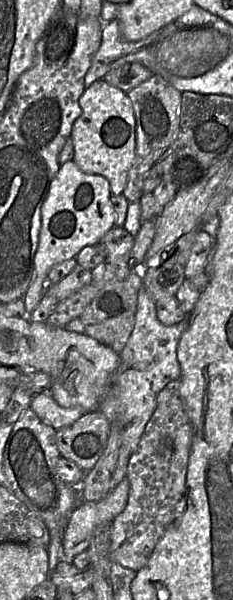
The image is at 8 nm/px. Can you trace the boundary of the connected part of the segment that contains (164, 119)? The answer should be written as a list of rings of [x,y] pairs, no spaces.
[[[153,75],[126,92],[136,121],[136,149],[129,170],[127,185],[122,195],[128,202],[138,202],[143,195],[143,182],[147,172],[175,140],[179,131],[179,107],[181,94],[173,85],[159,75]]]

